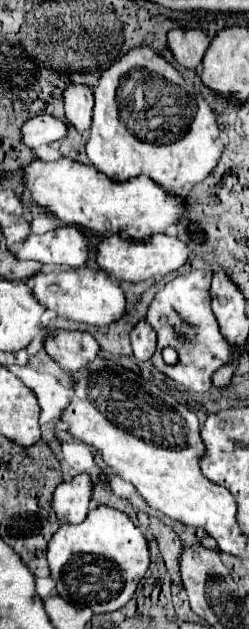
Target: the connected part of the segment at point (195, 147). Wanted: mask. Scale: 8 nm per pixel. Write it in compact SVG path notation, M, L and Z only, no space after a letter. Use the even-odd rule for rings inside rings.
M147 46L131 50L103 72L95 86L95 108L93 94L83 84L69 86L63 98L65 118L79 134L91 128L93 110L87 156L99 172L115 182L143 174L155 180L165 192L185 196L195 184L209 176L225 146L219 138L215 116L199 90ZM159 138L177 140L163 142Z

